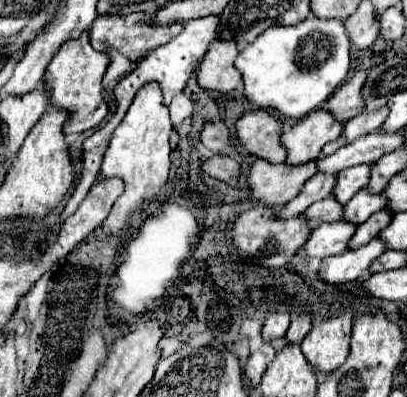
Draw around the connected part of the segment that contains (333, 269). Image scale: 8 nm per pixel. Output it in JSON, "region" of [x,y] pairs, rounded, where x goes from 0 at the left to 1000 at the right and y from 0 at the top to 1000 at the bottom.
{"region":[[[921,597],[912,612],[882,622],[877,632],[848,632],[833,647],[803,647],[784,668],[784,703],[799,713],[813,713],[813,718],[877,708],[897,693],[907,668],[941,632],[951,632],[946,612]]]}

